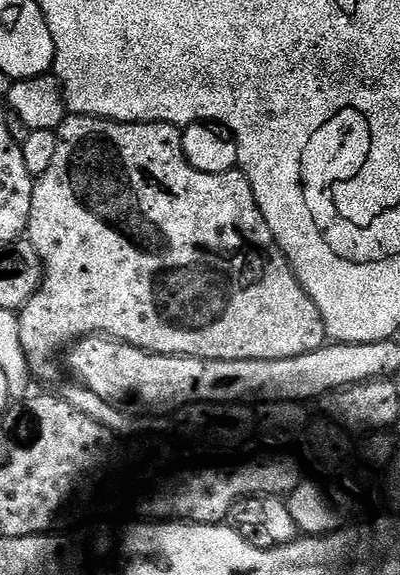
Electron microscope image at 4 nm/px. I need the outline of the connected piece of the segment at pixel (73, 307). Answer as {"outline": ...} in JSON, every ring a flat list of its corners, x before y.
{"outline":[[68,114,58,127,57,134,59,140,53,162,43,175,35,179,27,222,26,238,30,239,33,249,37,249,39,260,43,263,43,282,39,285,38,293,17,312,21,348,36,380,53,378,55,367,50,359,55,351,62,352,75,340,88,335,109,335,143,351,152,351,154,355,188,355,198,359,225,361,301,357,328,342,325,321,313,297,305,293,287,255,275,244,273,229,269,229,269,221,265,221,259,211,253,189,242,171,201,173,201,169,193,169,183,152,183,132,172,123,118,123,112,119,98,119,96,115]]}

